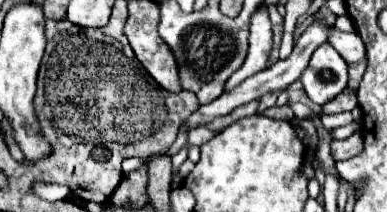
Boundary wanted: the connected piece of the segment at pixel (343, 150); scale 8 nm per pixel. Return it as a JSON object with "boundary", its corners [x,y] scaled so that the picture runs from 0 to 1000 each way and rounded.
{"boundary":[[[915,623],[915,632],[910,632],[904,651],[894,651],[894,660],[858,660],[853,736],[863,745],[863,764],[894,755],[894,745],[910,745],[910,736],[930,726],[930,717],[935,717],[935,689],[941,689],[935,632],[930,632],[930,623]]]}

